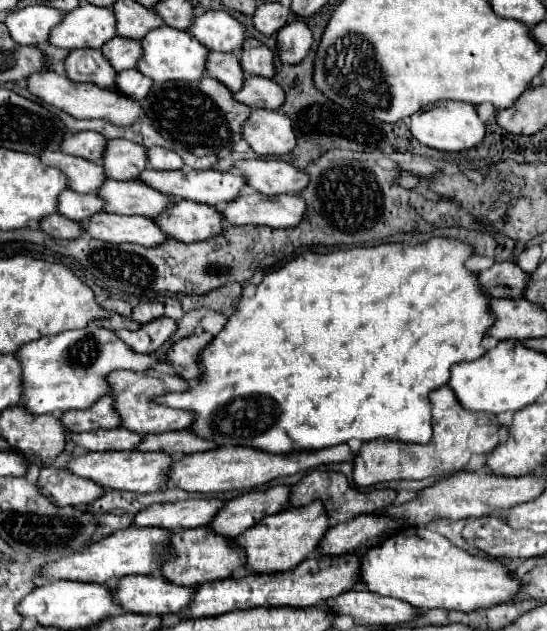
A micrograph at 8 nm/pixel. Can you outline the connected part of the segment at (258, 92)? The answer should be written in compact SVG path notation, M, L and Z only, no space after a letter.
M246 77L242 89L232 97L250 109L280 109L284 103L284 91L266 77Z

